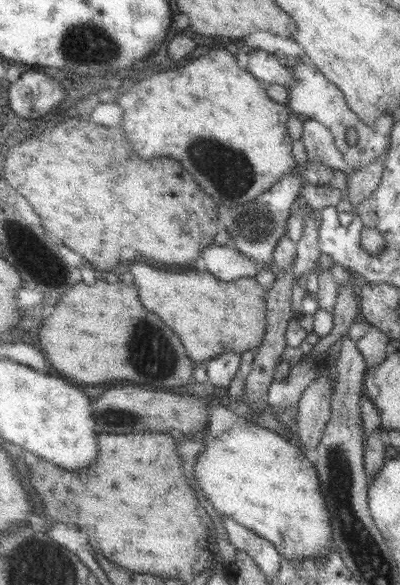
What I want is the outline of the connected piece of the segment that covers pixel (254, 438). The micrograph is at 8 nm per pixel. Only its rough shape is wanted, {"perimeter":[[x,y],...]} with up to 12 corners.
{"perimeter":[[249,422],[205,438],[194,477],[289,561],[334,548],[314,465]]}

